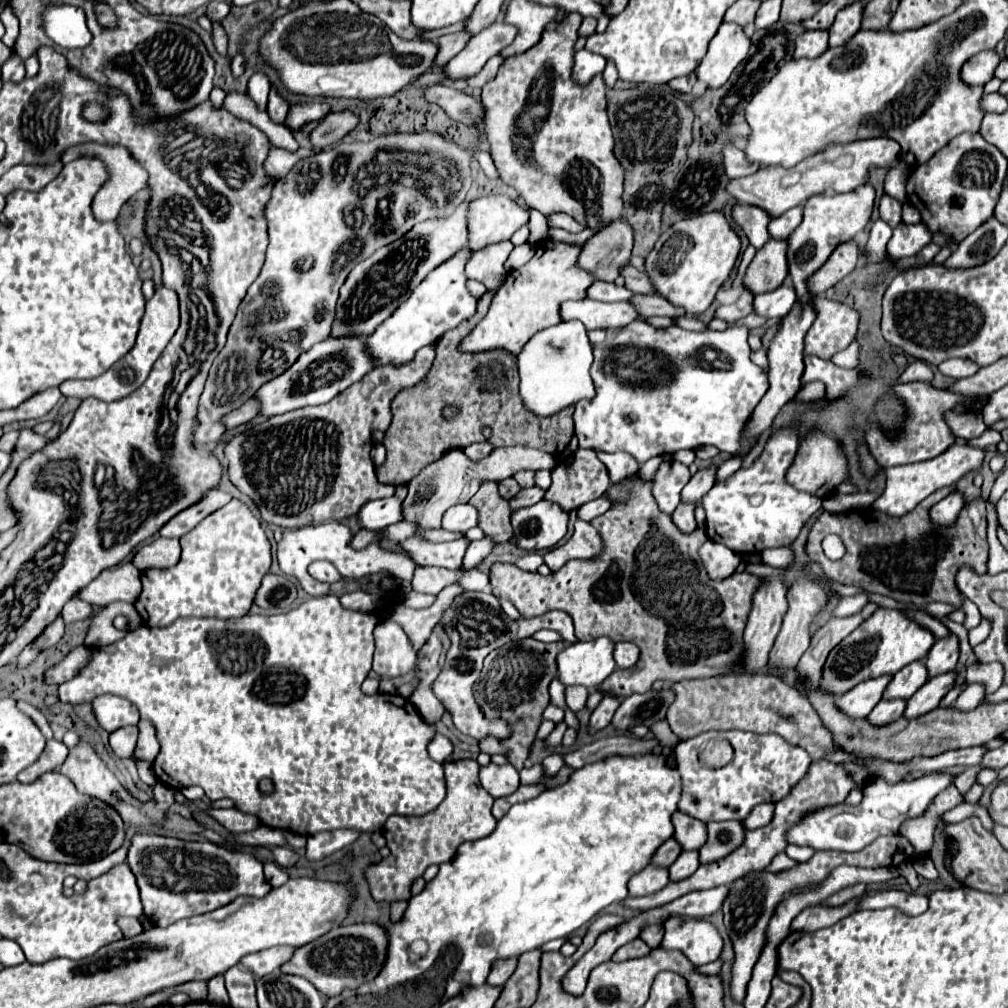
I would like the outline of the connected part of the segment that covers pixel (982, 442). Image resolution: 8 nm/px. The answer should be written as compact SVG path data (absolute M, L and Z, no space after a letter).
M986 429L979 438L969 440L968 444L978 448L985 448L989 445L997 445L1000 441L1002 441L1002 436L999 431Z

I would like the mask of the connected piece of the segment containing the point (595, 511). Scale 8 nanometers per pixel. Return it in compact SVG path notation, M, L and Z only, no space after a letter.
M601 496L597 500L591 500L591 502L583 504L583 506L579 506L577 508L577 518L585 520L585 522L591 522L593 518L605 514L607 510L609 510L609 500L605 496Z

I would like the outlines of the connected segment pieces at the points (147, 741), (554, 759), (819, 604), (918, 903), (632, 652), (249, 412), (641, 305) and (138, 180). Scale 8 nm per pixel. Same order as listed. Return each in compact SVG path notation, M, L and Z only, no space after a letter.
M139 722L139 740L137 740L137 748L133 758L135 760L143 760L143 762L153 762L155 756L159 752L159 744L153 732L153 724L149 722Z
M559 752L549 754L549 756L543 760L543 768L545 768L545 772L547 772L547 774L557 772L561 766L563 766L563 754L559 754Z
M801 578L793 584L793 588L787 592L787 600L789 600L789 610L785 614L785 620L783 620L783 626L781 626L781 632L775 640L775 646L769 654L769 664L765 666L765 674L775 674L777 678L787 678L789 672L795 670L797 666L797 660L801 658L801 654L809 648L809 624L813 620L813 616L825 606L827 598L825 598L825 592L823 588L811 580L811 578Z
M881 890L873 896L865 896L865 900L861 900L861 908L857 910L879 910L889 906L901 910L907 916L917 916L927 910L927 896L905 890Z
M615 642L615 662L617 668L631 668L639 658L639 648L631 642Z
M251 398L251 400L247 400L241 408L231 410L229 414L225 414L225 416L221 418L221 422L223 422L225 430L231 430L231 428L235 428L235 426L241 426L241 424L249 422L255 414L257 414L257 400Z
M633 294L629 298L629 304L635 306L635 310L641 318L647 318L647 316L683 316L685 314L685 312L681 312L681 308L673 308L659 294Z
M81 144L81 146L73 146L65 152L63 156L63 164L69 164L77 158L99 158L105 162L107 166L107 172L109 172L109 178L107 182L101 186L101 190L95 194L92 201L92 211L95 214L95 218L99 222L113 222L121 210L121 206L125 204L125 200L133 194L137 194L139 190L143 190L145 186L145 180L147 180L147 174L145 170L131 158L131 154L123 148L123 146L107 146L107 144Z

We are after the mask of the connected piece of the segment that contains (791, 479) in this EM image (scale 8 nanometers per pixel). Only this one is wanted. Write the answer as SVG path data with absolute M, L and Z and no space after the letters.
M813 432L801 442L797 456L795 456L791 468L787 470L785 478L799 492L807 492L817 498L827 498L833 492L833 488L847 478L847 460L841 454L841 448L837 446L837 442L833 438L829 438L827 434Z

